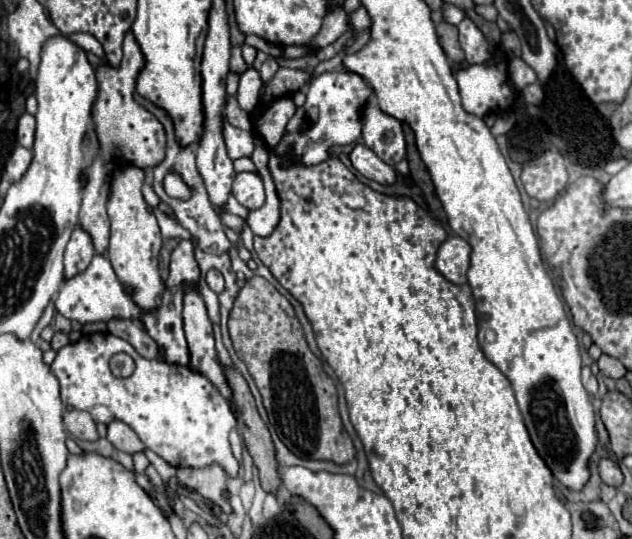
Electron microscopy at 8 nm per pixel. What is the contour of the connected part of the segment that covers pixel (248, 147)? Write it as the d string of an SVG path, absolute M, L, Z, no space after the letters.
M223 117L223 119L225 119L225 145L227 145L229 155L249 155L251 157L251 153L255 149L253 135L249 131L233 127L227 121L227 117Z

